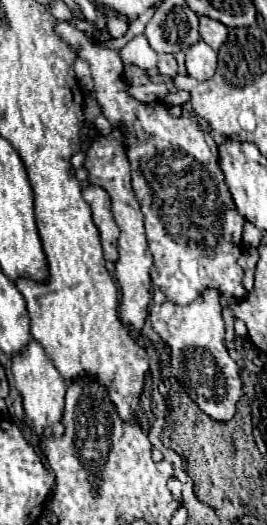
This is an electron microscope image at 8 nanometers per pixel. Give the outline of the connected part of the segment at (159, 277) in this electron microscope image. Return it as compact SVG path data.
M56 20L54 30L78 58L90 64L94 94L102 114L112 126L122 128L126 134L132 186L144 214L148 246L154 256L150 270L152 284L164 292L166 300L180 306L196 300L206 288L214 288L230 298L248 296L248 290L242 286L244 270L238 264L244 218L236 212L218 156L206 144L198 122L190 116L170 116L164 102L144 104L132 98L116 50L100 46L90 34L66 20Z

